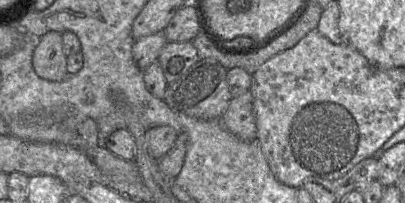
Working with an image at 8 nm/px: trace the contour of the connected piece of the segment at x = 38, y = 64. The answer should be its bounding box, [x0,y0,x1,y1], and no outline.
[32,31,67,81]

